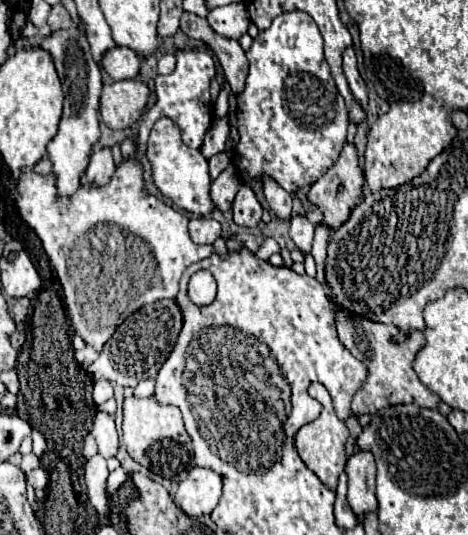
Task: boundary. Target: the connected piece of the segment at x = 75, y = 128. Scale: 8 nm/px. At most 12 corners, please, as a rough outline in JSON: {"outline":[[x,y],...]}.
{"outline":[[78,27],[52,31],[64,115],[48,143],[60,197],[100,139],[102,71]]}

